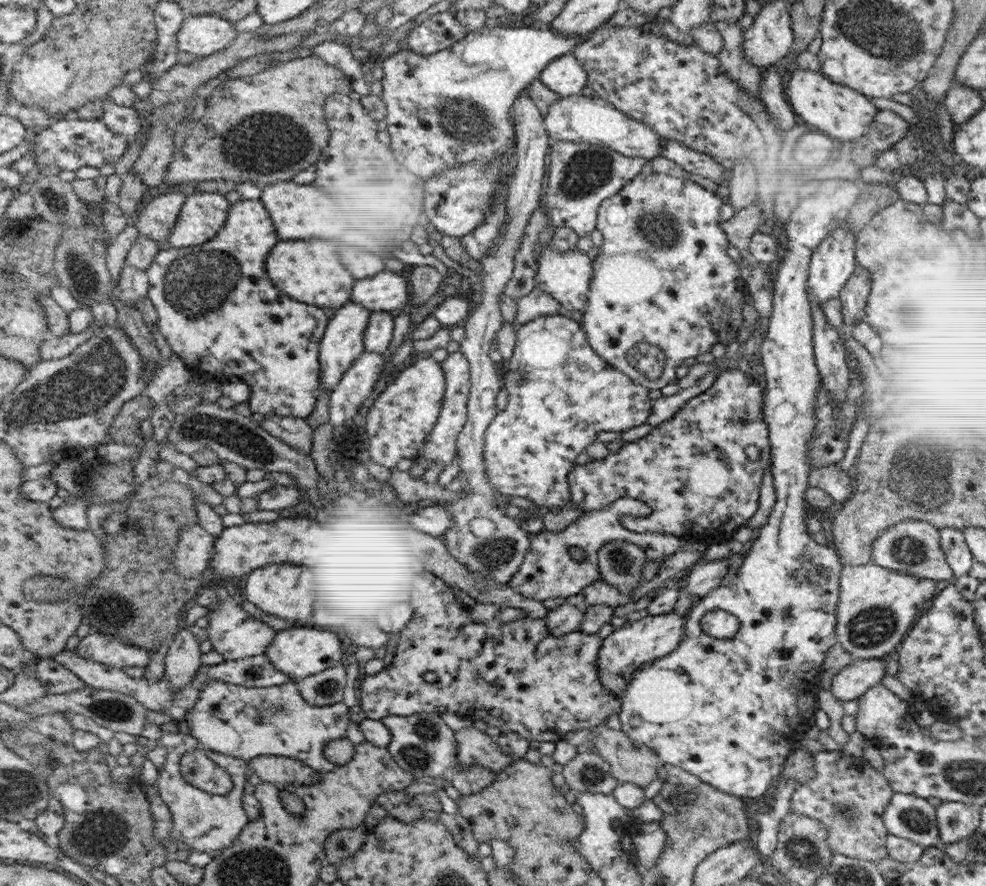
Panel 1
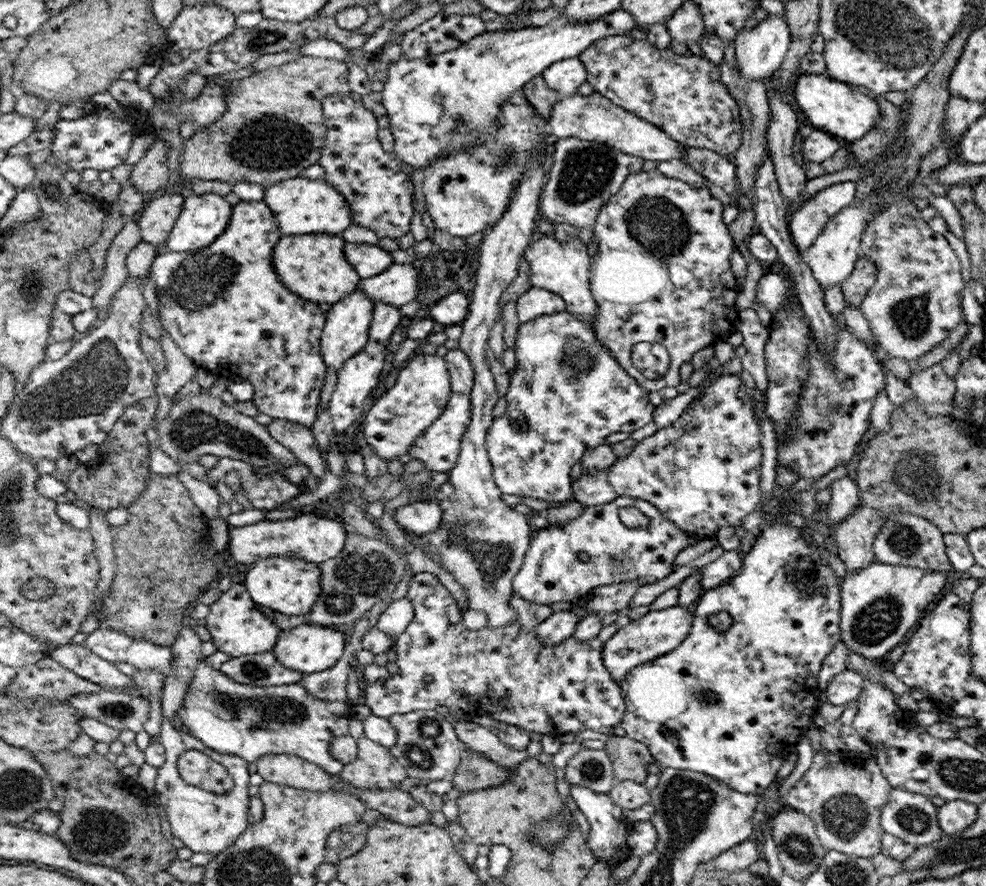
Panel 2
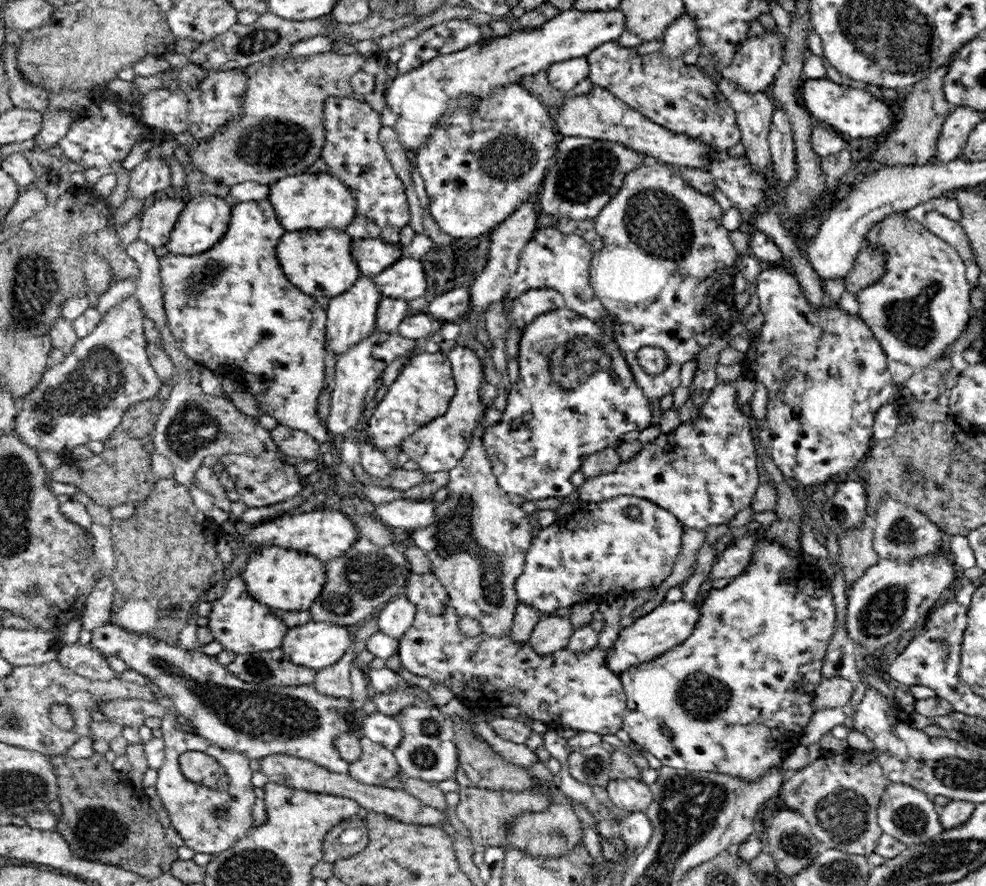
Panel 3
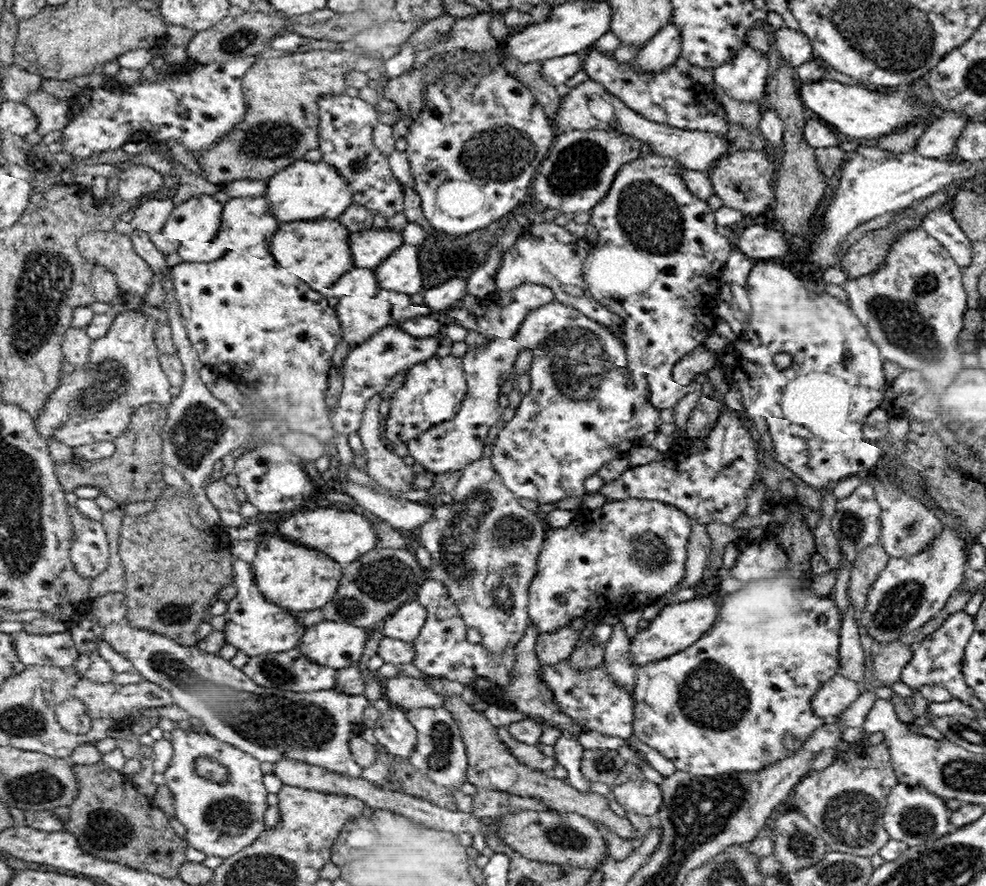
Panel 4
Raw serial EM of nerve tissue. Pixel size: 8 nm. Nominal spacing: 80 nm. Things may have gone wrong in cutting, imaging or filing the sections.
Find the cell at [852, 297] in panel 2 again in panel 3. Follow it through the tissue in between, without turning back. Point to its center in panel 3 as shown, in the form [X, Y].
[870, 266]

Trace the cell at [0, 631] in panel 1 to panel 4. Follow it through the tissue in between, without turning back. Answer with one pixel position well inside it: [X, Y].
[46, 650]

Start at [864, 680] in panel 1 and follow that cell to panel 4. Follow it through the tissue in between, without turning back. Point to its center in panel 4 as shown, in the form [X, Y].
[839, 693]

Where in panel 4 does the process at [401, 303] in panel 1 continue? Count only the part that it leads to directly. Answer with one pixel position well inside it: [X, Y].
[402, 274]

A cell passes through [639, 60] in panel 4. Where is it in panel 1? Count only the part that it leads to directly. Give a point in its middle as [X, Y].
[697, 7]

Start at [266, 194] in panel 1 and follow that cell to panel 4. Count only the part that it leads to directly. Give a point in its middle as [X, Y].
[307, 190]

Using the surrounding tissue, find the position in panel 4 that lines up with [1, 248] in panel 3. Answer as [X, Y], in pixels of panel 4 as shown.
[10, 251]

